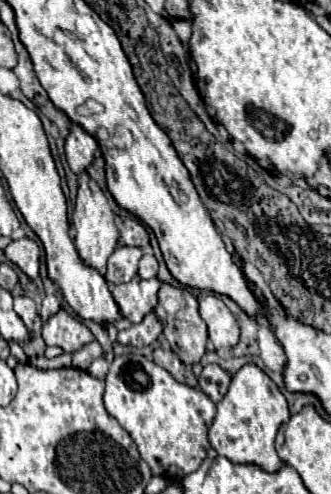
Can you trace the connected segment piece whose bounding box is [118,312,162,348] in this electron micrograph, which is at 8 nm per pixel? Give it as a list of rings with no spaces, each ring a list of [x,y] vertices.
[[[150,312],[140,324],[134,324],[128,330],[120,332],[118,334],[118,342],[142,348],[142,346],[154,344],[160,334],[162,334],[162,324],[160,324],[158,316],[154,312]]]

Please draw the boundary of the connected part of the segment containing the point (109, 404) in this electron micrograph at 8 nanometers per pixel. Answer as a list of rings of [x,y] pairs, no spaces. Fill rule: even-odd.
[[[142,354],[116,356],[106,374],[104,404],[110,416],[132,436],[154,476],[184,478],[200,468],[206,458],[208,428],[216,416],[216,404],[198,388],[180,384],[172,374]]]

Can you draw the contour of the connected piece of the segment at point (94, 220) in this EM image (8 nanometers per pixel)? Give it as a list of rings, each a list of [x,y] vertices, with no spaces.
[[[88,172],[78,174],[78,194],[76,194],[76,208],[74,208],[72,222],[76,228],[74,242],[76,242],[76,250],[78,250],[80,258],[96,270],[104,268],[108,256],[114,252],[114,248],[118,244],[118,228],[114,224],[114,212],[110,210],[104,192],[90,178]]]

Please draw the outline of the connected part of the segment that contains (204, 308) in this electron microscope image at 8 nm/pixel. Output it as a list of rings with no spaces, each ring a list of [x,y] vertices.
[[[214,294],[200,296],[198,304],[200,304],[200,316],[208,326],[208,336],[214,348],[216,350],[232,348],[240,338],[240,328],[232,312],[226,308],[226,304]]]

